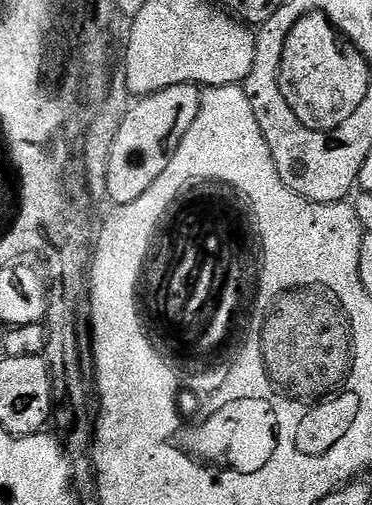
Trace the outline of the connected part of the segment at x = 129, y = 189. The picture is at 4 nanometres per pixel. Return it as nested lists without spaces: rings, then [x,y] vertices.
[[[179,84],[166,90],[158,90],[149,96],[141,96],[129,107],[112,143],[106,186],[103,189],[112,199],[113,205],[134,202],[134,198],[142,198],[142,194],[146,194],[146,190],[154,186],[158,174],[166,170],[182,138],[186,138],[186,130],[194,126],[201,99],[202,92],[197,85]]]

